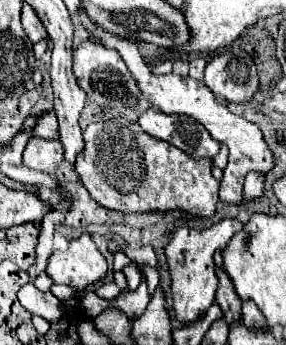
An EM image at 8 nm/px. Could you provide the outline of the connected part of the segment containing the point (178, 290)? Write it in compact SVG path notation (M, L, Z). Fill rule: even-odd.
M226 218L206 230L194 230L188 224L184 224L174 232L170 244L166 246L166 256L168 256L170 274L172 274L170 290L172 290L174 310L176 310L176 318L182 324L194 322L214 302L214 294L218 288L218 278L214 272L216 270L214 252L224 248L240 228L242 228L242 222Z

